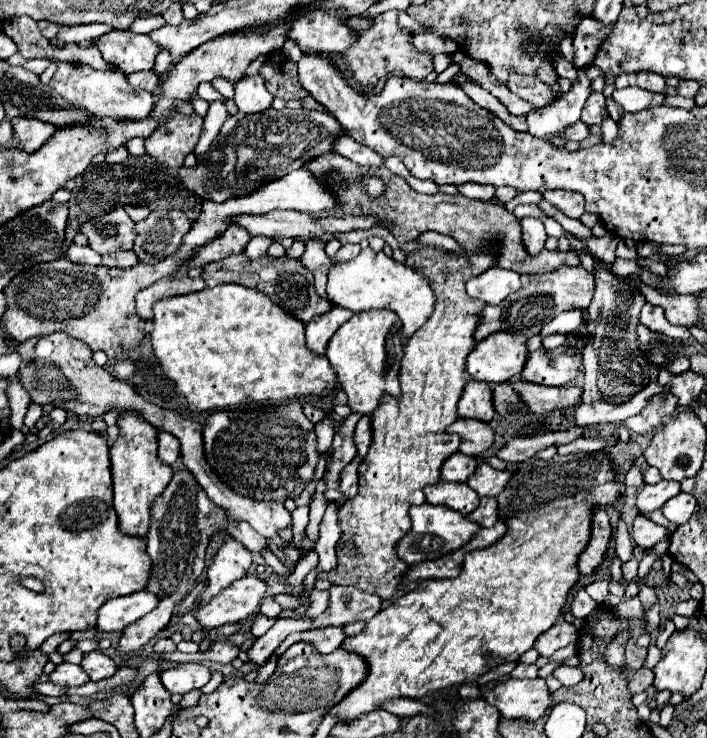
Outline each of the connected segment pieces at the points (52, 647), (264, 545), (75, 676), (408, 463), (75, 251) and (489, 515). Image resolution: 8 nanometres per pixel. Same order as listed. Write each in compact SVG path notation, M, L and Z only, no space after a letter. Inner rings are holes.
M68 633L55 634L49 637L39 649L48 655L57 651L58 646L67 639L69 639Z
M187 470L175 472L167 490L155 500L151 508L151 528L147 534L147 554L151 558L151 572L145 590L155 594L159 598L159 604L151 614L145 614L143 618L139 618L121 632L117 640L117 654L123 662L135 656L151 638L155 638L161 630L165 630L165 626L175 614L177 604L187 596L187 592L191 592L191 588L195 588L197 578L205 568L207 542L219 528L227 530L253 554L269 550L269 540L265 536L259 536L255 530L251 530L247 522L229 520L223 508L211 504L211 500L197 484L197 480L191 476L191 472Z
M59 664L55 666L55 670L49 674L49 680L57 686L81 686L85 682L89 682L89 676L83 672L83 668L79 664Z
M423 246L415 252L411 252L405 260L407 266L413 266L417 272L425 274L431 282L431 288L437 296L435 310L429 316L429 320L411 336L403 346L403 358L401 358L401 370L399 370L399 382L403 396L399 400L391 396L383 396L377 410L371 414L373 424L373 444L363 458L363 464L359 468L359 494L353 500L347 500L339 506L339 526L341 526L341 538L337 542L337 568L329 572L321 572L317 578L329 578L333 584L343 586L357 586L363 592L377 594L383 602L389 602L401 586L403 576L407 574L409 566L403 562L397 554L397 542L411 530L411 516L409 508L423 504L423 488L429 484L437 484L441 480L441 466L443 462L459 450L459 436L447 434L447 426L453 424L457 416L457 402L461 398L463 388L471 380L471 376L465 370L465 358L473 350L473 332L479 324L479 312L485 306L481 300L467 296L465 282L471 276L477 276L491 268L495 264L495 256L489 252L471 252L467 258L445 252L441 248Z
M71 246L67 250L67 258L77 264L93 264L93 266L97 266L99 260L103 260L103 256L99 252L95 252L93 248L87 248L87 246Z
M489 496L489 498L481 498L481 506L469 516L469 520L479 522L483 528L491 528L497 522L497 514L499 514L497 498Z

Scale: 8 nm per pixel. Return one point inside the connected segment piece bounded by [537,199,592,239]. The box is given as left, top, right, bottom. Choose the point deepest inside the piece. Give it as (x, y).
(574, 226)

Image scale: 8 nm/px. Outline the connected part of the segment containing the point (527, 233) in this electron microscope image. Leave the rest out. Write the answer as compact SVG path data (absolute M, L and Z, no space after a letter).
M523 218L521 228L523 228L523 244L525 244L527 252L539 254L543 250L545 238L547 238L543 222L539 218Z

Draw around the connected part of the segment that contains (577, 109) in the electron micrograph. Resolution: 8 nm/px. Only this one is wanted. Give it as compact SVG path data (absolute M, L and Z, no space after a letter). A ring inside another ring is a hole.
M579 72L579 80L561 100L555 100L527 114L529 134L543 138L557 148L563 148L567 142L563 138L563 132L569 124L575 124L579 120L583 104L589 98L589 94L591 94L591 80L583 72Z

